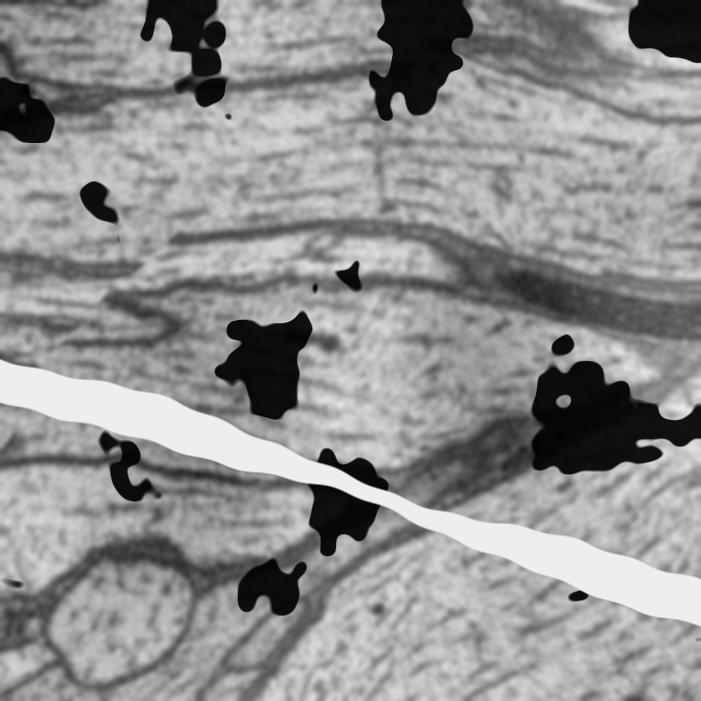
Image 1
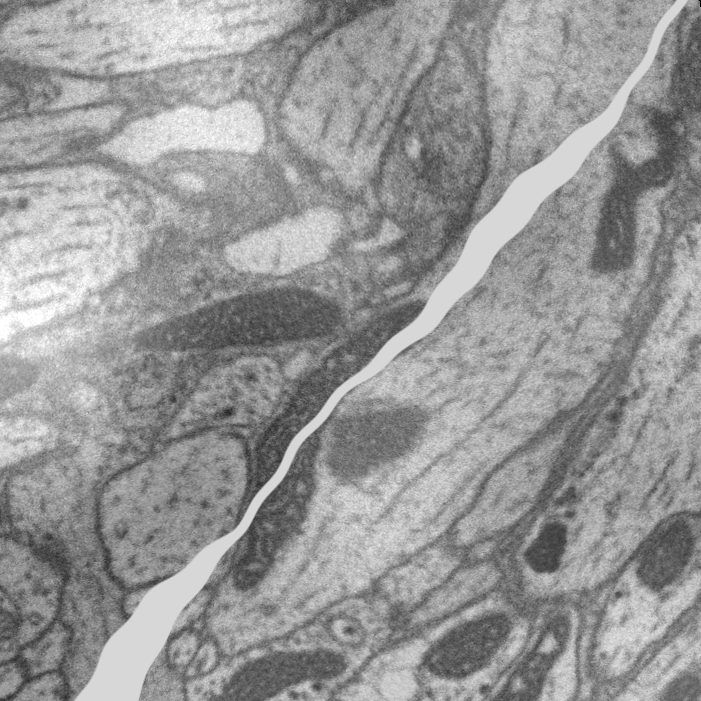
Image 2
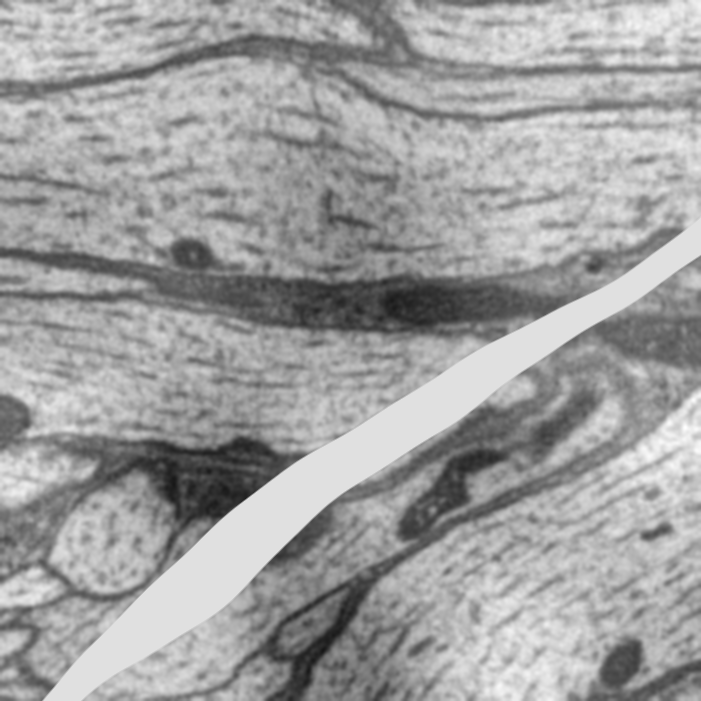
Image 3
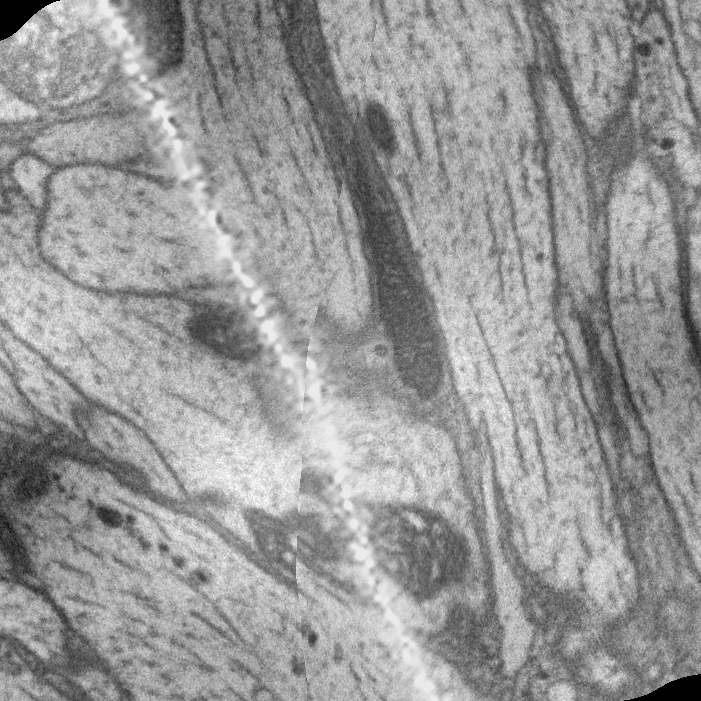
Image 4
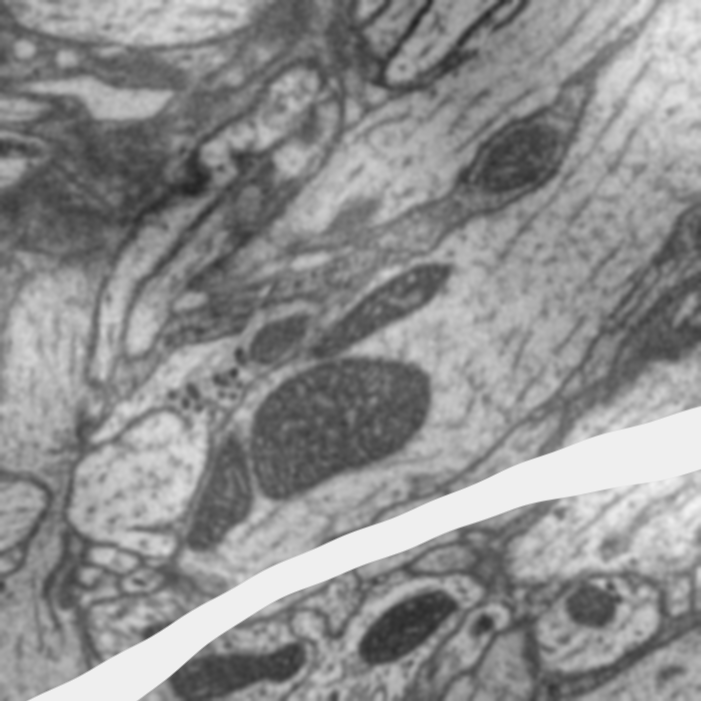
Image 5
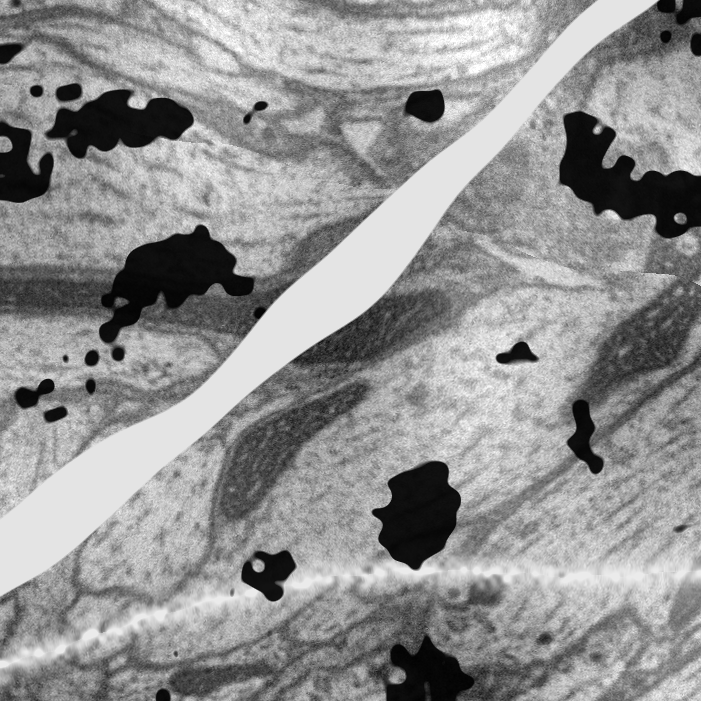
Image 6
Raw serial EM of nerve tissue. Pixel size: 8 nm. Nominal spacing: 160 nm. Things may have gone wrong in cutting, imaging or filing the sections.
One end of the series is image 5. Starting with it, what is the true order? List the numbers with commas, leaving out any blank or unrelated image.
5, 2, 6, 4, 3, 1

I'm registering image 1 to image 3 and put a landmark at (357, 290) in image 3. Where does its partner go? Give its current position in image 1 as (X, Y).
(412, 227)

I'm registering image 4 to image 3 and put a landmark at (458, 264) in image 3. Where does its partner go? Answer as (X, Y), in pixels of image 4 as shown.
(461, 387)

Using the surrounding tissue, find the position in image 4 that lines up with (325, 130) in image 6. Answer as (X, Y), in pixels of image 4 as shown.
(555, 255)

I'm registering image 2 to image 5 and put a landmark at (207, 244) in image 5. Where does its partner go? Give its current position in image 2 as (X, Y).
(167, 263)

